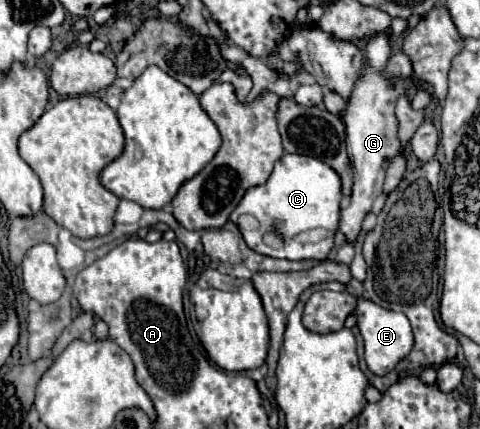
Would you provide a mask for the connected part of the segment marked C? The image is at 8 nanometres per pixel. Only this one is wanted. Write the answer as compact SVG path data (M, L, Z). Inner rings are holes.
M285 153L281 159L275 161L275 169L267 183L251 187L245 191L243 199L231 213L231 221L237 223L239 215L253 215L261 221L271 219L277 231L289 239L299 233L307 233L311 229L319 229L323 237L321 243L297 243L297 253L305 253L299 259L327 259L333 247L333 233L339 225L339 201L341 201L341 179L339 175L325 165L323 161L301 155L301 153ZM321 247L321 249L319 249Z

